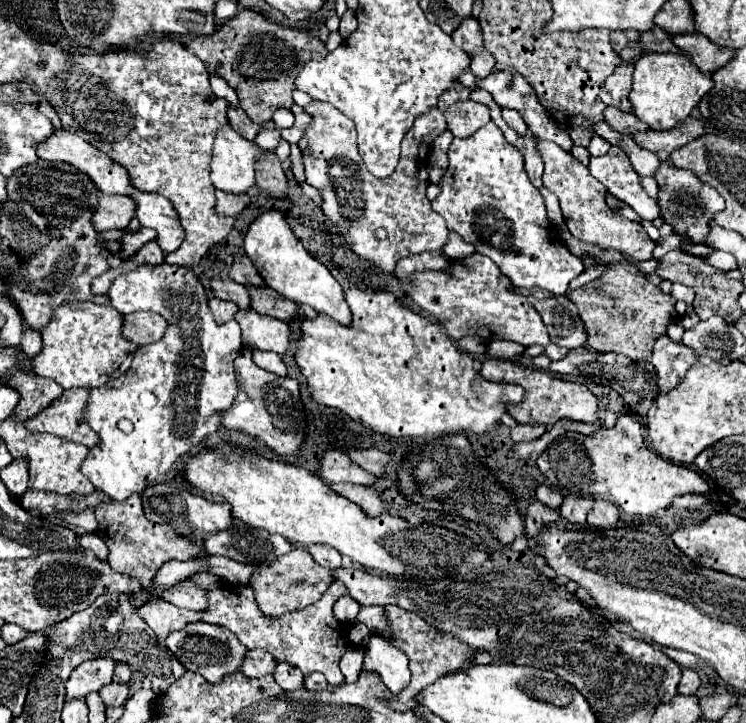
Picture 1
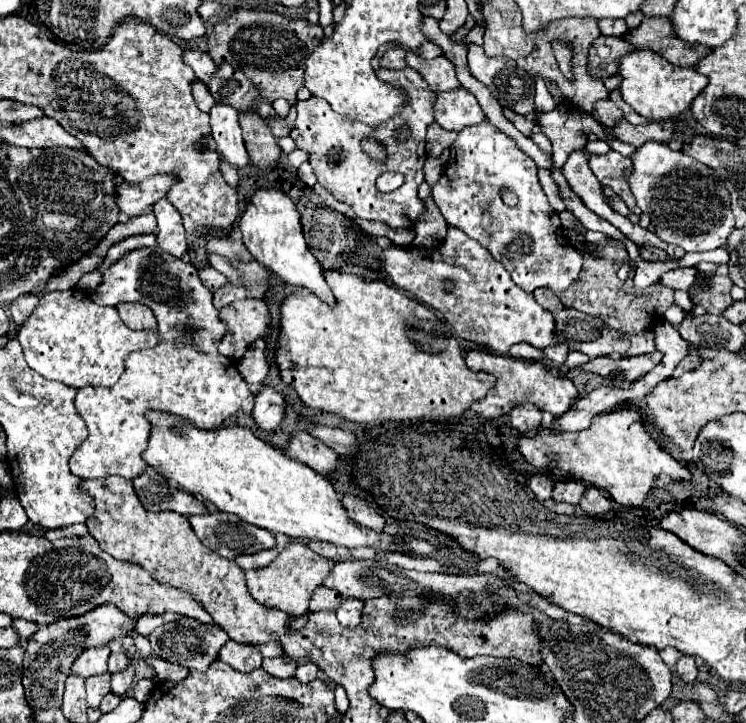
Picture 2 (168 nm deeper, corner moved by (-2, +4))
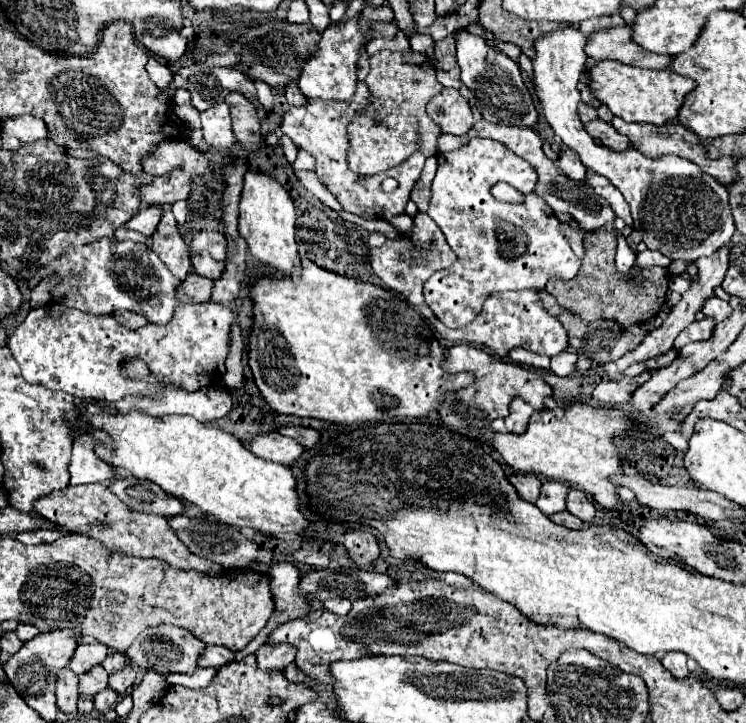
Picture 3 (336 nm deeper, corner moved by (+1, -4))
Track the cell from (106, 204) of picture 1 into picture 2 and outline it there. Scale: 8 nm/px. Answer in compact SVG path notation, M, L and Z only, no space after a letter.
M159 174L159 176L147 178L145 182L135 182L135 184L121 182L117 186L117 192L119 192L117 204L121 208L121 214L129 218L145 214L157 200L165 198L173 182L177 182L177 178L173 178L171 174Z

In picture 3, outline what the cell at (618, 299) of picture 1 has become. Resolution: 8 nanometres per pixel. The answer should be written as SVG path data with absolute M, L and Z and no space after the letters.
M598 228L594 234L584 238L584 258L580 272L572 280L558 280L552 278L546 284L546 290L558 300L558 304L580 316L586 322L596 320L614 320L622 326L622 330L642 324L648 318L654 318L658 310L664 306L664 296L668 290L668 270L666 268L652 268L652 276L648 274L648 282L644 288L630 288L630 280L624 280L624 274L616 270L616 232L610 228Z

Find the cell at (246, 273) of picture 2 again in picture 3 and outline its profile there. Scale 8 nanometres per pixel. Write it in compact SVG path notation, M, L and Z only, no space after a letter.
M202 252L192 256L192 266L194 266L194 270L198 274L202 274L202 276L206 276L210 280L218 280L222 276L224 268L226 268L224 262L218 262L218 260L210 258L210 254L202 254Z

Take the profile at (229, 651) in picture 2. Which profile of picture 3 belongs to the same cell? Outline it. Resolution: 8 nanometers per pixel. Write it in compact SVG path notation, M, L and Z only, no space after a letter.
M206 646L206 650L202 652L202 658L198 660L198 666L220 668L220 666L228 666L230 662L234 662L234 658L236 654L222 646Z

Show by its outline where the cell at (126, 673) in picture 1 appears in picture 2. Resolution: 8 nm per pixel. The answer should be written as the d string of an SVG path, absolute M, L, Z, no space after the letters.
M117 652L117 654L111 654L109 656L109 672L121 672L129 666L129 658L125 656L125 652Z

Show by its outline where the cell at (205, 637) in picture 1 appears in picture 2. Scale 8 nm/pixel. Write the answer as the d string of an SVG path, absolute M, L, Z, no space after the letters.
M181 618L181 620L167 622L159 628L155 628L147 638L149 638L153 654L157 658L163 658L171 664L187 666L187 668L193 668L193 670L199 670L199 672L207 670L207 666L217 658L221 646L229 640L229 636L223 628L205 626L205 624L201 624L197 620L191 620L191 618Z

